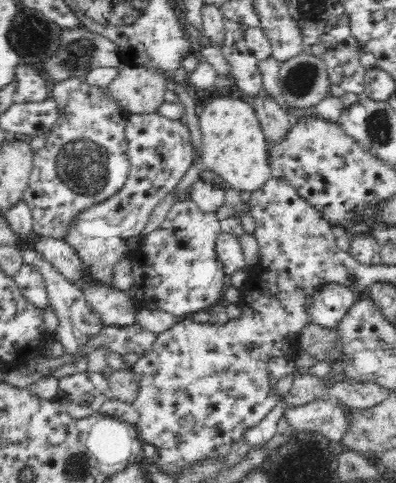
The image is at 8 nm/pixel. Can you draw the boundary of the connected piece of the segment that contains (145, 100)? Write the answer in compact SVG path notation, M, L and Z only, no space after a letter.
M137 65L121 67L117 77L105 88L108 96L113 96L128 112L128 115L158 113L160 105L164 103L166 92L165 79L161 73Z

